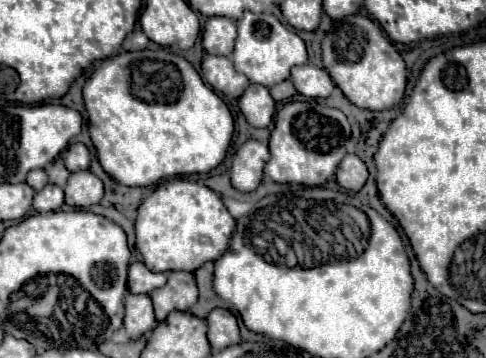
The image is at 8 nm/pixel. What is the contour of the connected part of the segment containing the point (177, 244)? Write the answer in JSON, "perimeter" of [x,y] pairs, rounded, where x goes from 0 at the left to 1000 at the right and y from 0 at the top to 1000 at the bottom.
{"perimeter":[[[350,500],[342,511],[329,511],[317,539],[284,578],[280,696],[292,707],[296,740],[309,746],[309,757],[403,757],[412,740],[420,740],[424,729],[444,729],[457,701],[465,701],[481,634],[486,617],[436,528],[387,500]]]}

